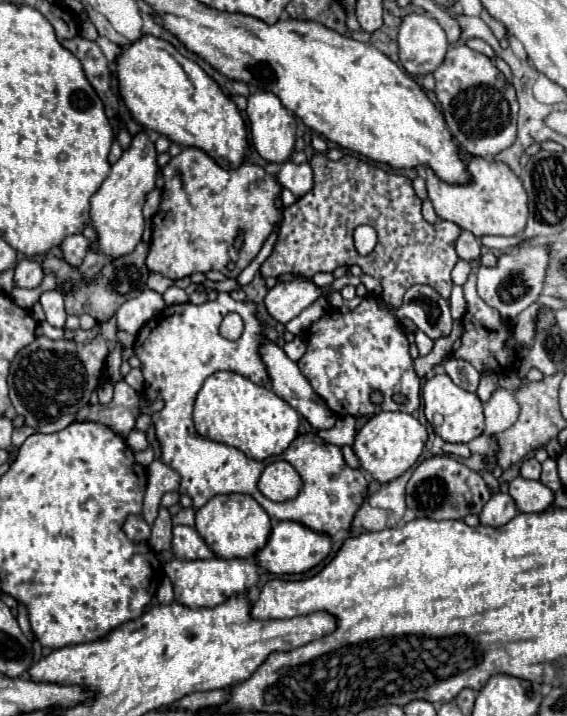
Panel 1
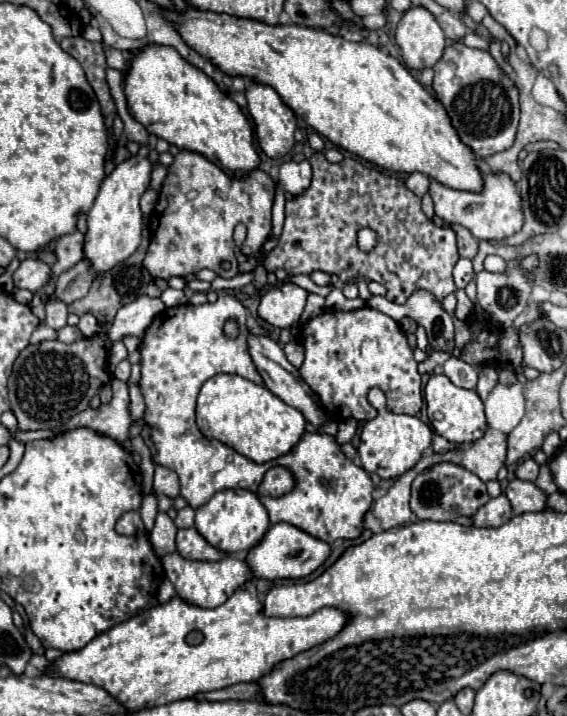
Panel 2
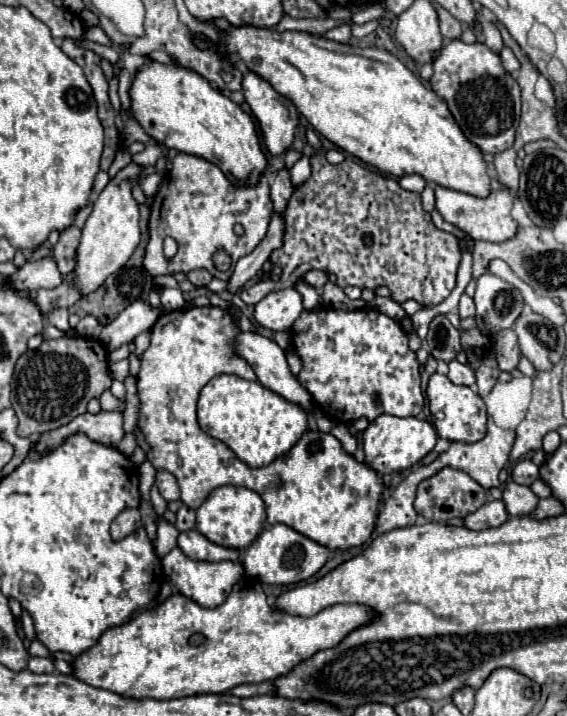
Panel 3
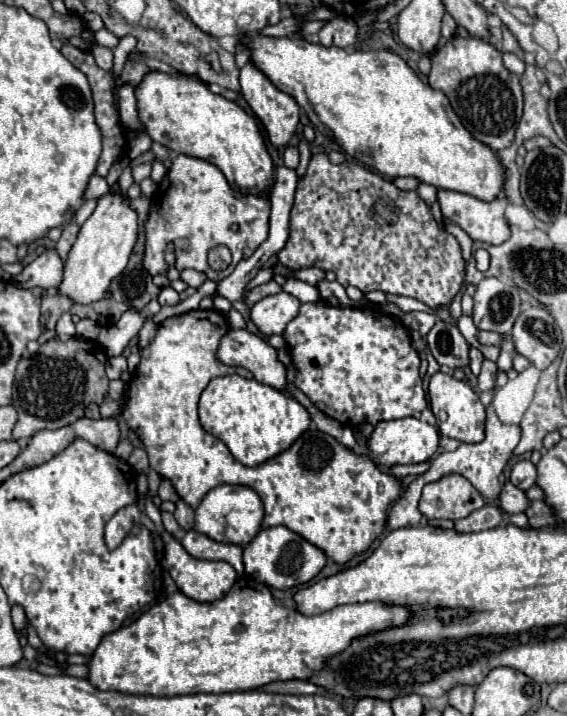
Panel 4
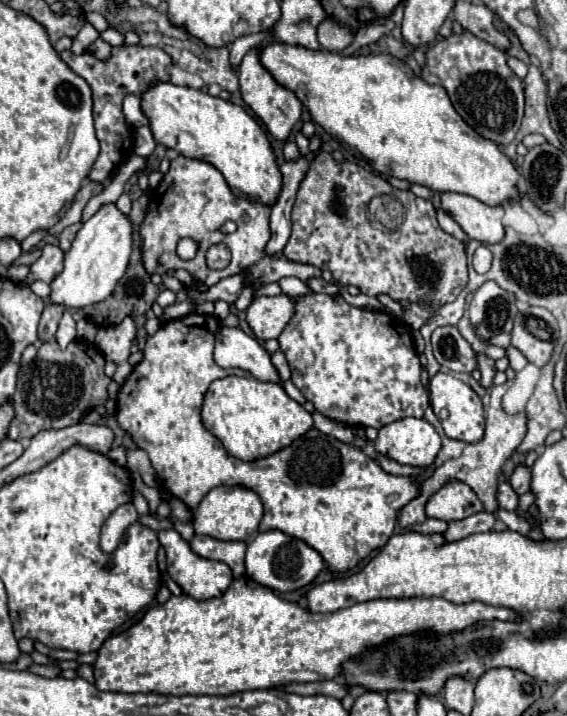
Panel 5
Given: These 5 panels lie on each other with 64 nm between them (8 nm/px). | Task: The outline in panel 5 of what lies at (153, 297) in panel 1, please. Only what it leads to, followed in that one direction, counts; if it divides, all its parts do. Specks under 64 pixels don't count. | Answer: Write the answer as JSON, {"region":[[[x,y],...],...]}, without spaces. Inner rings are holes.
{"region":[[[126,316],[118,326],[100,328],[98,338],[96,338],[96,344],[100,352],[104,354],[104,358],[108,362],[118,364],[114,380],[120,384],[132,372],[132,366],[128,364],[128,356],[130,356],[130,346],[132,346],[134,336],[136,336],[136,322],[132,316]]]}

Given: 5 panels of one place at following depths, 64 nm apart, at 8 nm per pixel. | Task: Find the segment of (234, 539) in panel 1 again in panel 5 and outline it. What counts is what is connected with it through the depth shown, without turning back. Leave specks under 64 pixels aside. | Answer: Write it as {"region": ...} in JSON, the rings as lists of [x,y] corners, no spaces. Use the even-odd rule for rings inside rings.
{"region":[[[218,486],[212,488],[200,502],[200,506],[194,510],[194,530],[196,534],[206,534],[216,540],[242,540],[248,542],[260,526],[262,520],[262,500],[256,496],[256,492],[242,488],[242,486]]]}

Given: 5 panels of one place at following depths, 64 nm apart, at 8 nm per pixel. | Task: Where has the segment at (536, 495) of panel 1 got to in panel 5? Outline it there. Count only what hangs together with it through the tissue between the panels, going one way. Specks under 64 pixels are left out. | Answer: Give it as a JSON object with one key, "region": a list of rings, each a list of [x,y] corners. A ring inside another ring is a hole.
{"region":[[[502,482],[498,488],[498,504],[504,510],[518,510],[518,494],[512,490],[512,486],[508,482]]]}

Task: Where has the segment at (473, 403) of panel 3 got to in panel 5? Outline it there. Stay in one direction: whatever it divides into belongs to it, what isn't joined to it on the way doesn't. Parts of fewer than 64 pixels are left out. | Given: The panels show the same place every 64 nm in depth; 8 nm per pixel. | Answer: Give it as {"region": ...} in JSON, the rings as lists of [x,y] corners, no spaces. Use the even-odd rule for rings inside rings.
{"region":[[[438,372],[436,376],[432,376],[428,388],[430,388],[430,406],[448,438],[462,440],[462,442],[478,442],[484,436],[482,400],[466,382],[462,382],[460,378],[452,376],[452,374]]]}

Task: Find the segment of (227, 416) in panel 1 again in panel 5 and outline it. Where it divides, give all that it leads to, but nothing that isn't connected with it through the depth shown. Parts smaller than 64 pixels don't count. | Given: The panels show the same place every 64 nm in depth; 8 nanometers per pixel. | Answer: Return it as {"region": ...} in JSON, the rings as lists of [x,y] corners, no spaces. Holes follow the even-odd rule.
{"region":[[[226,376],[210,384],[202,402],[202,422],[234,458],[244,462],[252,462],[286,448],[292,440],[312,428],[310,412],[292,400],[280,384],[240,376]]]}

